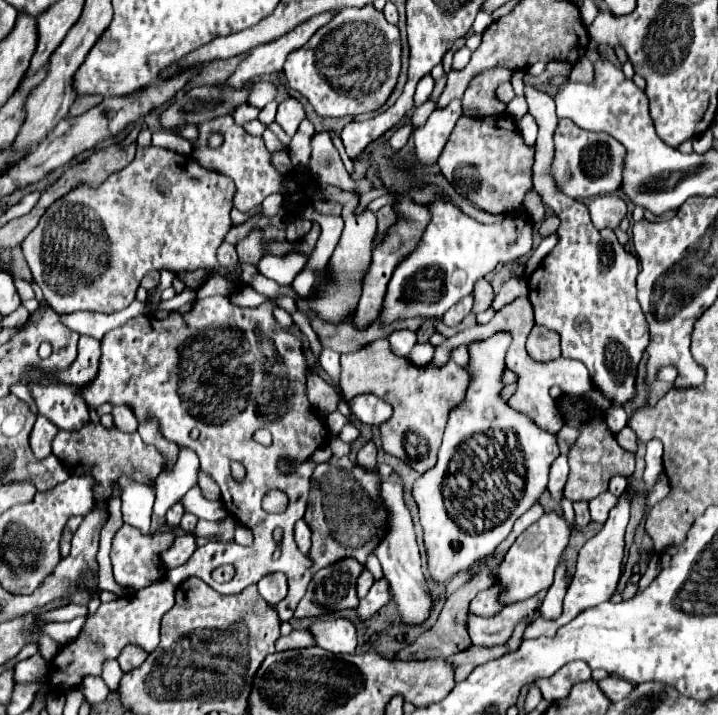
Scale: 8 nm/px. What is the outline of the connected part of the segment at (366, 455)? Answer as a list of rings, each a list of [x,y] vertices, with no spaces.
[[[368,441],[360,451],[358,451],[358,455],[356,455],[356,461],[358,461],[358,465],[362,465],[364,469],[374,469],[376,467],[376,445],[374,445],[374,441]]]

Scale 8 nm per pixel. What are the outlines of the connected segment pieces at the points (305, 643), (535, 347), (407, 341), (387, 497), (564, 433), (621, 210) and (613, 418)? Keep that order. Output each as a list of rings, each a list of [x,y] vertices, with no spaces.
[[[292,631],[286,637],[280,637],[276,643],[276,651],[290,651],[290,649],[304,649],[312,647],[314,639],[308,631]]]
[[[534,327],[526,341],[526,351],[534,361],[552,361],[560,357],[560,337],[546,327]]]
[[[400,329],[400,331],[394,331],[390,337],[390,347],[392,347],[392,353],[394,355],[400,355],[400,357],[406,357],[410,353],[410,349],[416,345],[416,333],[414,331],[406,331],[406,329]]]
[[[390,475],[388,479],[382,481],[380,485],[382,491],[382,499],[390,511],[390,521],[388,521],[388,535],[382,539],[382,543],[376,549],[376,557],[382,565],[382,573],[384,579],[388,581],[390,587],[390,595],[392,601],[398,607],[400,619],[406,625],[422,625],[432,611],[432,595],[428,591],[424,573],[422,573],[422,565],[420,565],[420,551],[418,551],[418,543],[416,543],[416,533],[414,533],[414,523],[410,517],[410,511],[402,499],[402,485],[398,475]]]
[[[564,424],[562,429],[557,433],[560,453],[567,455],[570,447],[575,443],[580,435],[580,430],[569,427]]]
[[[616,195],[596,197],[588,203],[588,211],[596,229],[616,229],[626,217],[626,203]]]
[[[610,407],[610,409],[604,413],[604,421],[606,421],[606,425],[608,425],[608,431],[610,431],[612,435],[616,435],[616,433],[620,433],[620,431],[626,427],[628,415],[626,415],[626,411],[624,411],[622,407]]]

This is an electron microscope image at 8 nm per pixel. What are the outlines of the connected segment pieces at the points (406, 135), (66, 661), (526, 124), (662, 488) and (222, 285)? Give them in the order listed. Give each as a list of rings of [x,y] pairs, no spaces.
[[[406,123],[406,125],[398,127],[398,129],[394,131],[394,135],[390,137],[390,145],[392,145],[396,151],[402,149],[402,147],[408,143],[408,139],[410,139],[410,135],[412,135],[414,129],[416,129],[416,127],[414,127],[412,123]]]
[[[164,579],[162,583],[154,583],[142,591],[128,597],[121,597],[109,603],[103,603],[98,610],[86,619],[78,637],[62,647],[58,655],[50,661],[50,669],[46,675],[46,685],[52,693],[62,693],[64,689],[76,689],[84,677],[100,677],[102,663],[108,659],[118,659],[126,645],[136,645],[146,653],[152,653],[158,647],[158,631],[160,619],[174,605],[174,585]]]
[[[527,113],[517,124],[517,127],[523,135],[525,143],[528,146],[533,146],[538,134],[538,126],[535,123],[535,119]]]
[[[662,473],[660,479],[658,479],[658,483],[654,485],[652,493],[646,497],[646,499],[648,499],[648,509],[652,509],[652,507],[654,507],[660,499],[664,499],[668,493],[670,493],[670,483],[668,483],[668,477]]]
[[[212,272],[208,281],[197,291],[196,299],[230,294],[231,283],[224,279],[218,272]]]

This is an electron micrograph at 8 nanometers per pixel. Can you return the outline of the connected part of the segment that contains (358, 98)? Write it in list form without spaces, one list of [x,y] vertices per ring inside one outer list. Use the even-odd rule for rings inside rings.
[[[372,5],[338,11],[304,47],[288,55],[284,75],[288,87],[306,97],[320,117],[354,117],[376,111],[388,101],[400,75],[398,27],[390,25],[382,11],[376,11]],[[346,75],[348,81],[334,81]]]

